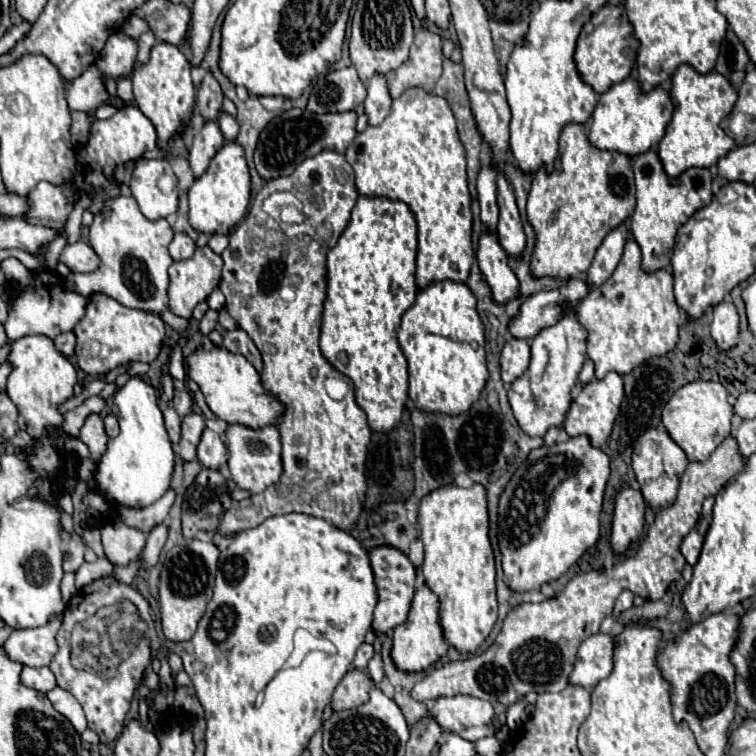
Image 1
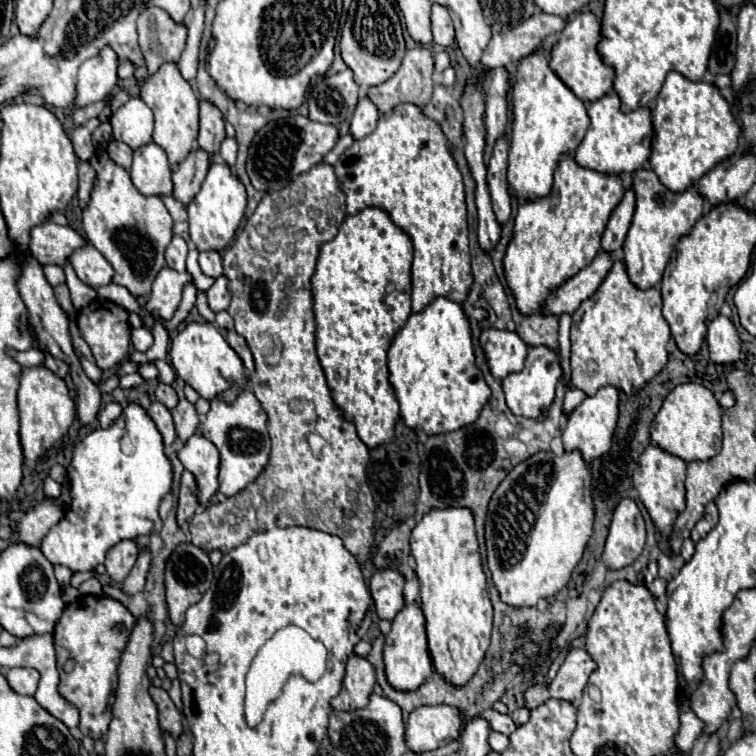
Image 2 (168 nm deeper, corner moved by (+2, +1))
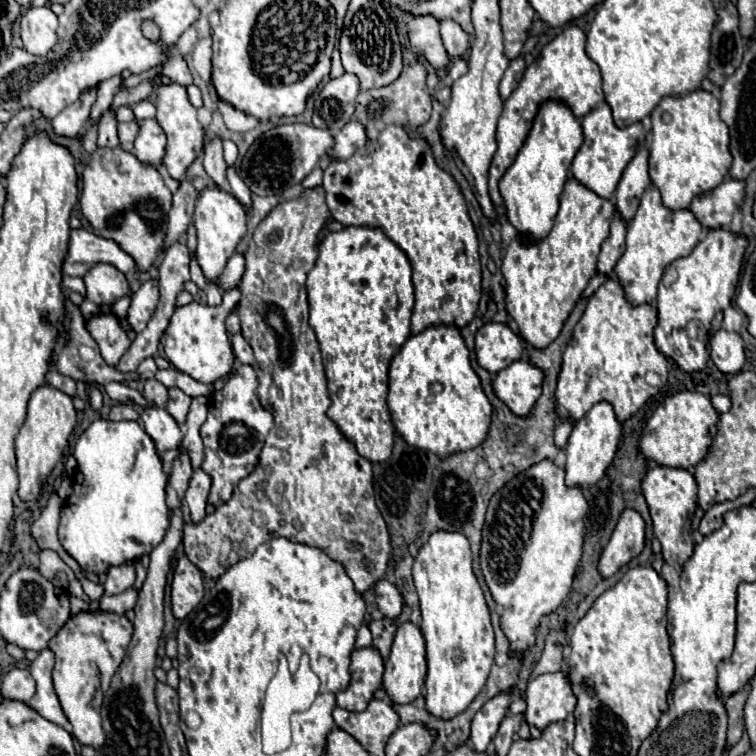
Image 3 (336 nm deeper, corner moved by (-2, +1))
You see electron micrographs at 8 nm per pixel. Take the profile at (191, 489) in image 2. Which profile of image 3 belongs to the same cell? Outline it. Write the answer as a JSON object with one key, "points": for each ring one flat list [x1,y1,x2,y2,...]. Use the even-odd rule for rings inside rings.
{"points":[[180,454,180,456,174,460,174,468,172,468,172,472,170,472,170,484,176,488,180,500,184,498,184,494,186,494,186,490,188,490,190,478,192,478,190,458,188,458,186,454]]}

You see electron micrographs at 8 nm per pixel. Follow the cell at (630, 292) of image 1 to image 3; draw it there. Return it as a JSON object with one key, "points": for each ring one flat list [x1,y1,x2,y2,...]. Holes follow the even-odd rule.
{"points":[[610,276,588,300,586,310,584,310,580,322,574,326,572,338,566,346,562,370,558,376,558,388,556,388,556,412,558,412,558,416,560,418,570,416,572,420,580,420,580,416,584,416,592,408,592,404,596,404,600,400,608,400,616,408,616,416,620,416,620,422,624,422,628,416,638,412,644,406,644,402,660,390,660,386,650,386,646,382,646,374,656,372,660,376,660,380,668,378,668,358,656,348,656,342,654,342,654,328,656,326,658,326,656,308,652,304,632,306,626,300,626,294,624,294,620,280,616,276],[592,366,596,366,598,372,590,378,590,376,586,376,586,372]]}

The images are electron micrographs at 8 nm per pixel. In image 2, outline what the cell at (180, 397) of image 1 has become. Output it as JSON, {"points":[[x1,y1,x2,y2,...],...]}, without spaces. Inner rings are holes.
{"points":[[158,384,156,386,156,390,154,390,154,396,156,396,156,400,158,402,162,402,168,410,172,410,176,404,178,404,178,394,176,394,176,390,172,388,172,386,168,386,168,384]]}

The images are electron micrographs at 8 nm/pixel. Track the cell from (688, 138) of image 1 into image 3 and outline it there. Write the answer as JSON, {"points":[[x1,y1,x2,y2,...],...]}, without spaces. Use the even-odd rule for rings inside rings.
{"points":[[702,88,684,96,666,96,650,114,650,180,660,188,666,208,688,208,700,192,716,188,732,166,728,126,718,116,720,102]]}

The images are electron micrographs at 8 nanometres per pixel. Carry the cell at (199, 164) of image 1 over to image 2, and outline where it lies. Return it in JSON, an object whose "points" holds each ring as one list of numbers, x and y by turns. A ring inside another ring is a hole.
{"points":[[196,150,188,154,184,162,180,162,172,174,172,198,188,206,192,202,192,196,200,190,200,184,204,182,204,176,210,166,210,156,204,150]]}

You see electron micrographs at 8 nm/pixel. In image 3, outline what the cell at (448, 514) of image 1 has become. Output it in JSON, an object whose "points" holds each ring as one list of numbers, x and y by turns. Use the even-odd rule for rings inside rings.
{"points":[[444,530,432,532,428,542,422,544,418,550,418,556,412,566,412,576,422,610,420,628,426,640,426,660,428,660,426,708,434,716,454,718,456,714,464,712,466,706,484,688,490,666,494,662,494,630,490,622,490,610,472,568,472,550,468,538,462,532,444,532]]}

